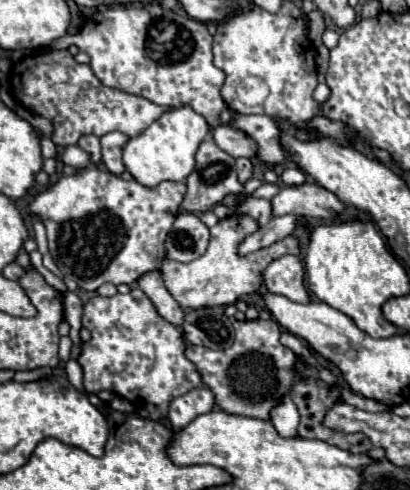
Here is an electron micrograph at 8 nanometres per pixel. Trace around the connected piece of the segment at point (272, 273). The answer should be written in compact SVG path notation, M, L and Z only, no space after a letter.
M282 255L274 259L262 273L268 291L284 295L298 303L308 303L310 297L304 287L304 267L296 255Z

